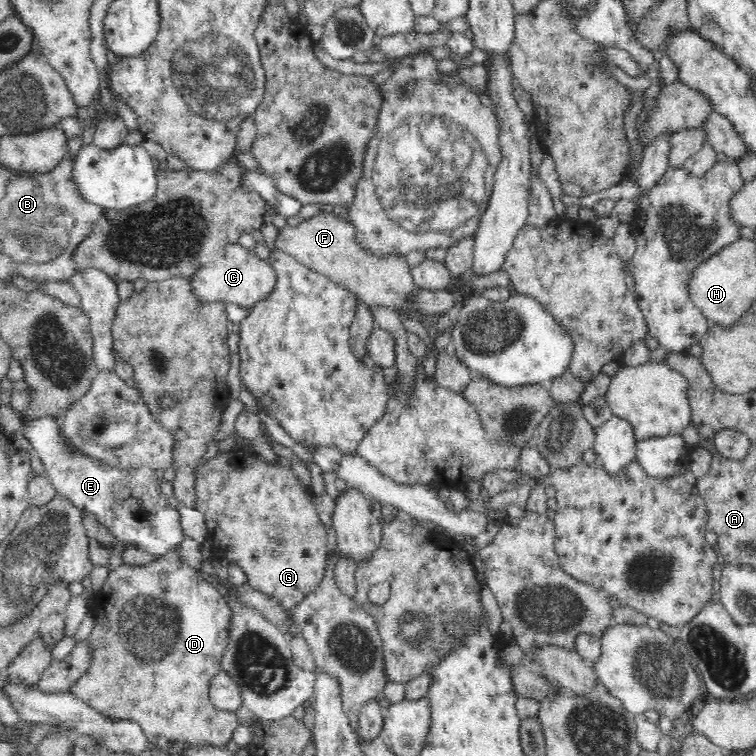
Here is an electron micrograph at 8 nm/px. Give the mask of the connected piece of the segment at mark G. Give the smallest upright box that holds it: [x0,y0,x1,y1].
[193,451,328,620]

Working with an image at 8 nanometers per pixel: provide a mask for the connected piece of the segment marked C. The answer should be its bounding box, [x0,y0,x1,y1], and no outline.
[191,243,278,309]

